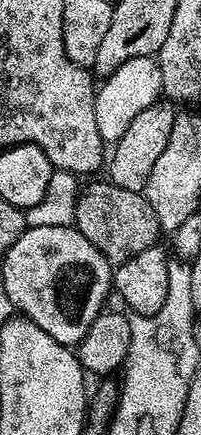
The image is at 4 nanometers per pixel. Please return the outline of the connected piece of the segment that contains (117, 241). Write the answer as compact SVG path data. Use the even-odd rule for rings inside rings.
M105 178L80 189L75 206L75 227L114 266L127 262L159 240L158 223L148 198L135 190L123 190L123 186L115 186Z

